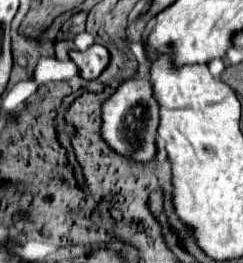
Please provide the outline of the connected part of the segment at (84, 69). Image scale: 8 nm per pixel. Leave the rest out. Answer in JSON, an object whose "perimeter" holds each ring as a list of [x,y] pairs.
{"perimeter":[[[92,45],[86,51],[72,49],[68,55],[78,65],[80,77],[84,77],[84,79],[96,79],[106,69],[108,59],[110,59],[106,47],[102,47],[102,45]]]}

